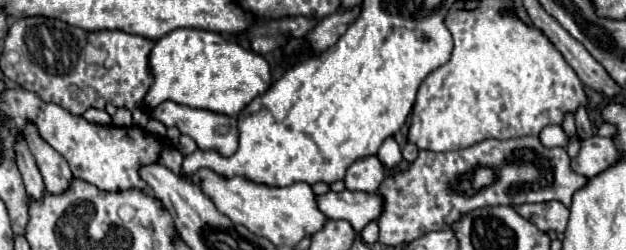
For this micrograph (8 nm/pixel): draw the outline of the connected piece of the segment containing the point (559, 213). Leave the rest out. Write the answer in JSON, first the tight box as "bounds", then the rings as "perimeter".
{"bounds":[517,202,569,232],"perimeter":[[[543,202],[543,204],[523,204],[517,206],[517,212],[533,222],[539,230],[563,232],[567,228],[569,210],[561,202]]]}

